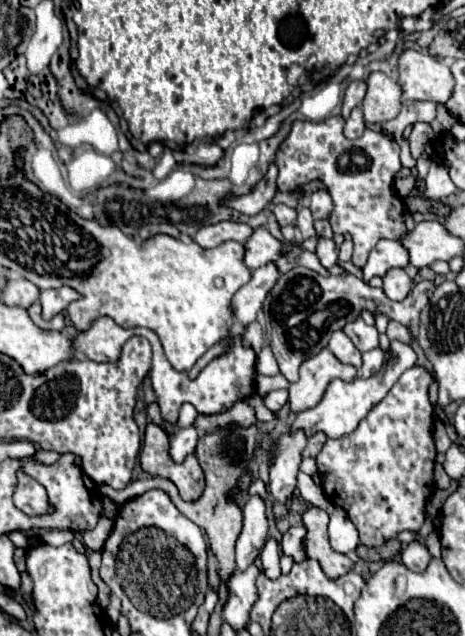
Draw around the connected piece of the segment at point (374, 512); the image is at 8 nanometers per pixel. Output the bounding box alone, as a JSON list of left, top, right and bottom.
[316,366,434,548]

